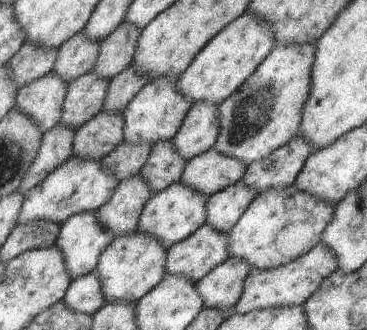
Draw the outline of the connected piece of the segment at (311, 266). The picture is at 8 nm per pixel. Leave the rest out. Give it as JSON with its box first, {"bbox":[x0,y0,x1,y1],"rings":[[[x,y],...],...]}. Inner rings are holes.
{"bbox":[236,241,339,314],"rings":[[[322,241],[310,252],[278,268],[252,268],[243,287],[243,295],[236,304],[236,313],[243,314],[255,309],[286,308],[303,303],[320,287],[320,284],[333,271],[339,269],[335,253]]]}

